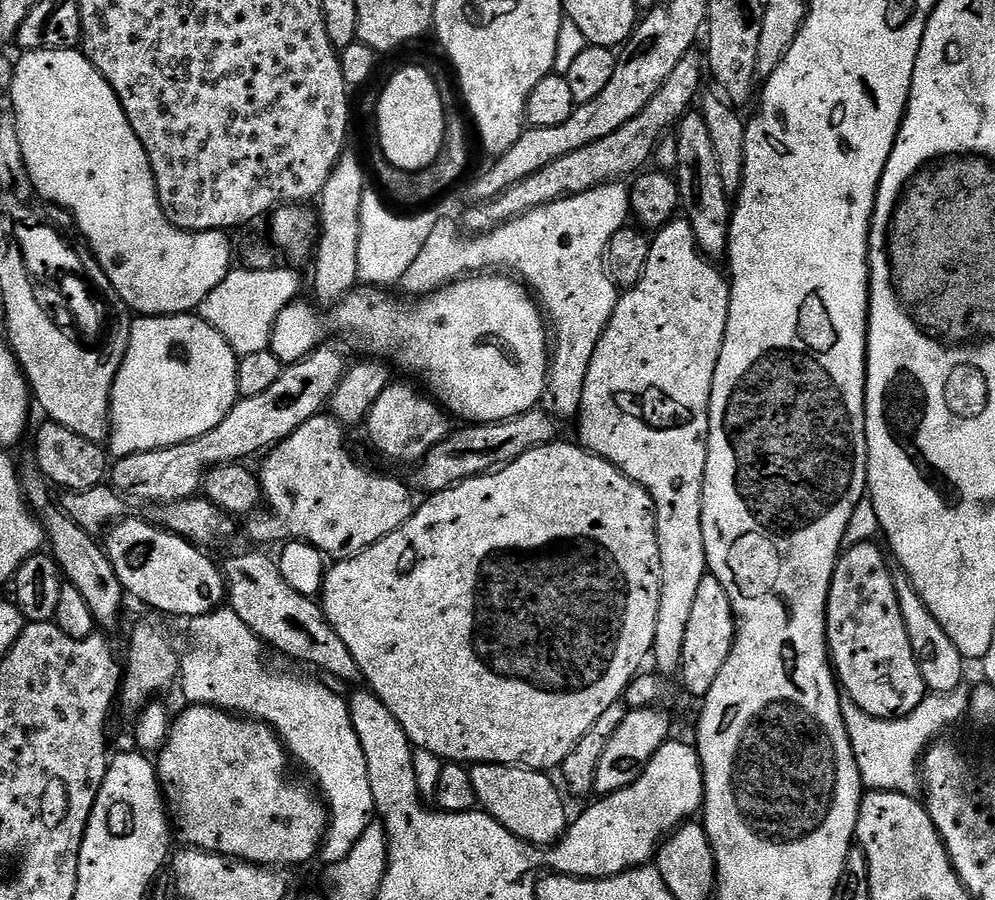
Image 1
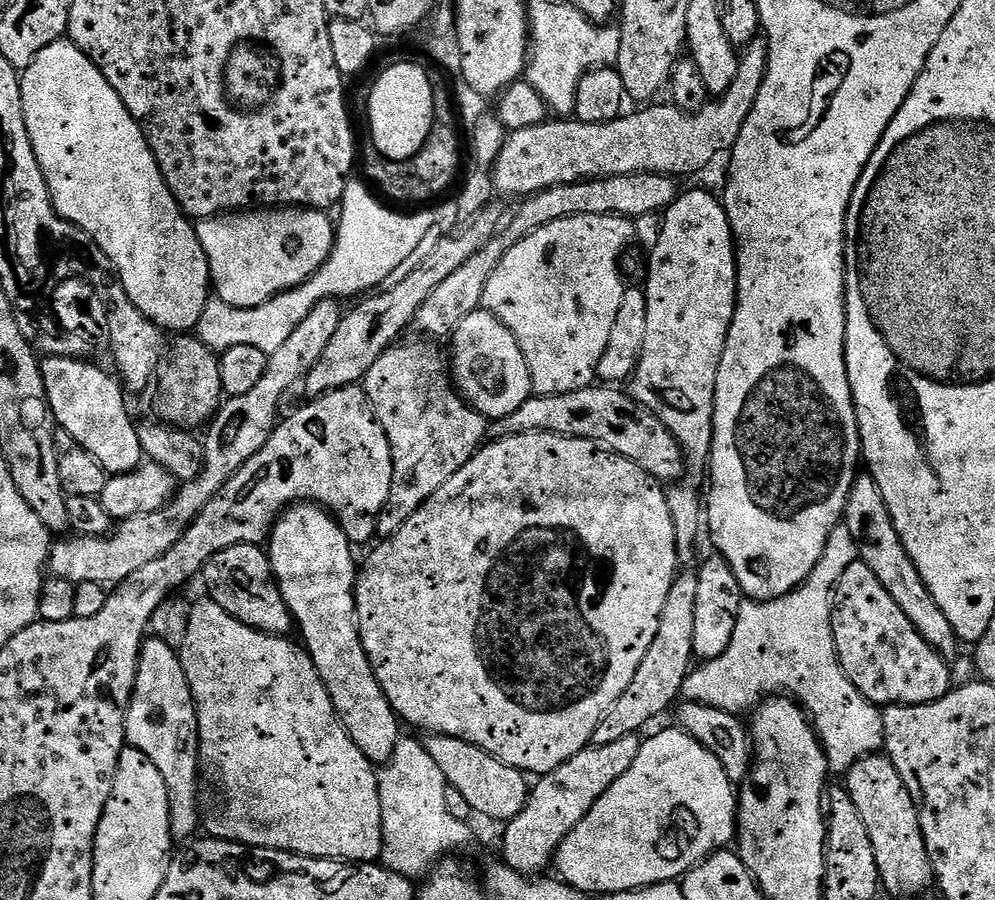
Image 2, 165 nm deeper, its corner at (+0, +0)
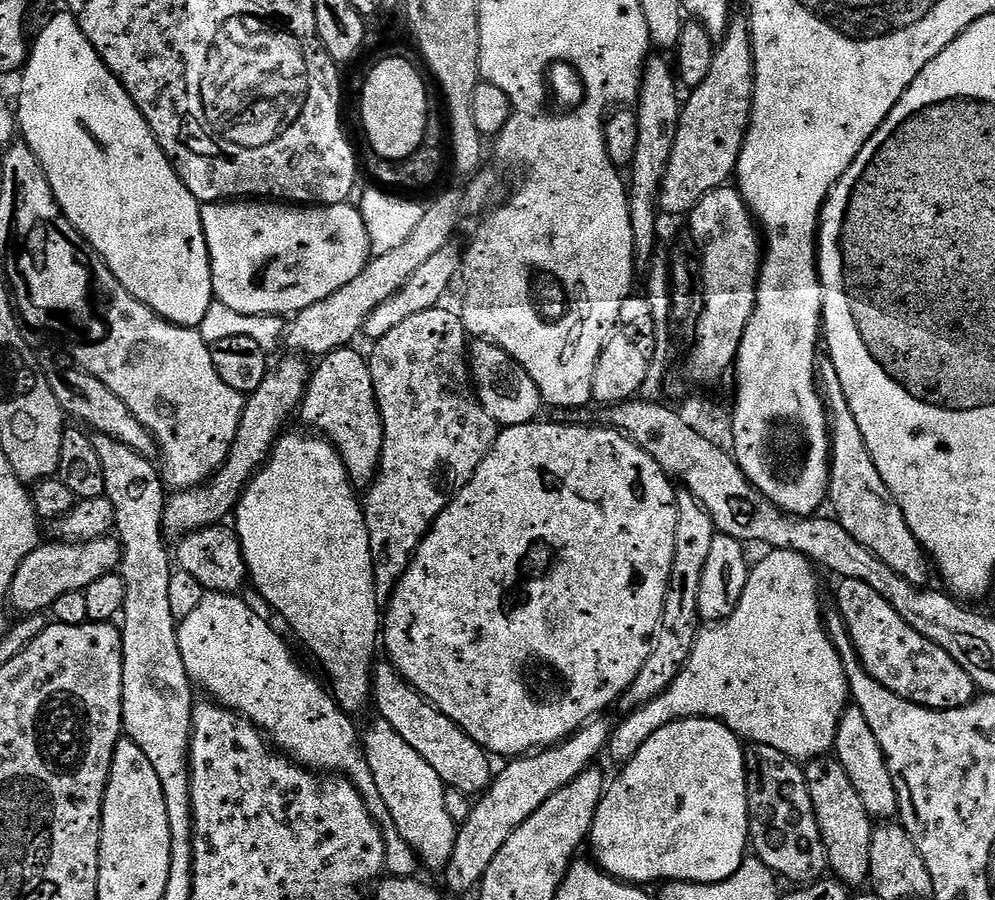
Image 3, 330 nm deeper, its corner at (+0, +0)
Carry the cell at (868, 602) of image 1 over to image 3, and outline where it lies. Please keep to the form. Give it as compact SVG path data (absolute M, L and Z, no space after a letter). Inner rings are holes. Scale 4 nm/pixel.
M840 580L838 586L835 607L848 626L864 669L877 682L923 708L957 708L974 699L978 689L970 674L966 674L942 646L918 634L918 630L914 630L914 626L910 626L910 622L878 594L878 590L857 580Z

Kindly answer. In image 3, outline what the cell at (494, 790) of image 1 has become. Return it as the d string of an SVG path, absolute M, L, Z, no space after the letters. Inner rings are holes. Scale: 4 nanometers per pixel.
M390 662L377 663L372 674L372 694L374 708L380 711L379 719L390 725L442 778L445 786L454 790L462 790L469 798L479 797L488 791L489 784L494 779L493 761L489 753L480 745L475 744L464 731L446 714L442 714L433 704L429 704L415 688L412 688L404 677L396 671L396 667ZM489 760L489 761L488 761Z

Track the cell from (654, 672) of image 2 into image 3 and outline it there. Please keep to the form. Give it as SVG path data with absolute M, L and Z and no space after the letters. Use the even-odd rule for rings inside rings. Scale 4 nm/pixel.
M695 502L689 503L689 505L688 512L686 510L680 512L678 526L674 534L674 562L672 563L672 573L668 579L668 593L664 599L660 633L656 636L650 658L646 658L646 666L642 666L642 670L638 670L638 678L634 678L634 682L630 682L628 689L620 695L618 708L621 708L621 713L624 714L636 712L642 705L658 698L674 682L674 678L678 678L678 674L683 672L686 662L694 650L696 637L702 627L698 610L698 586L702 586L702 570L706 570L706 558L710 558L710 545L713 544L718 533L708 512L705 512Z

